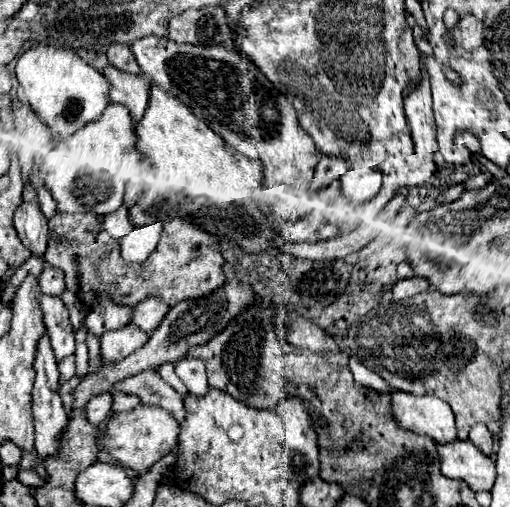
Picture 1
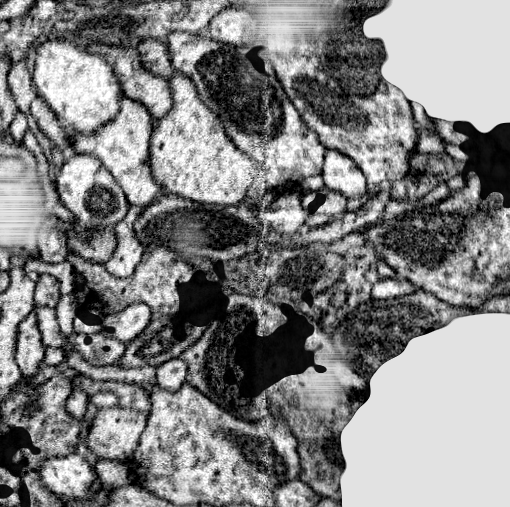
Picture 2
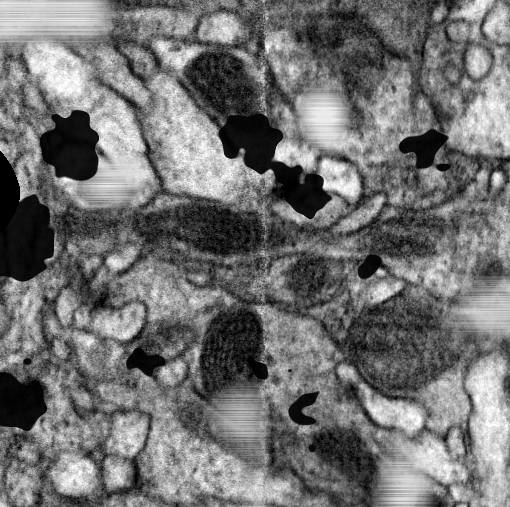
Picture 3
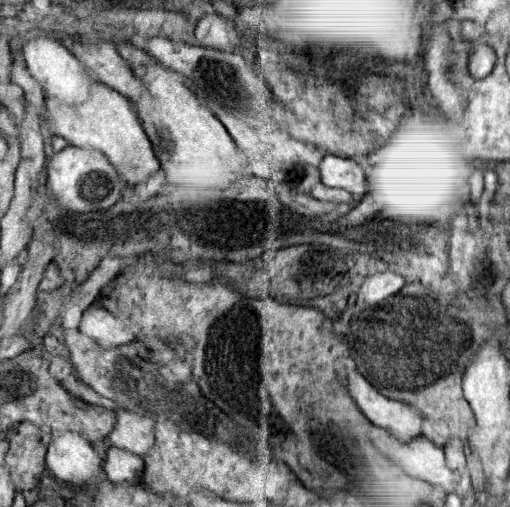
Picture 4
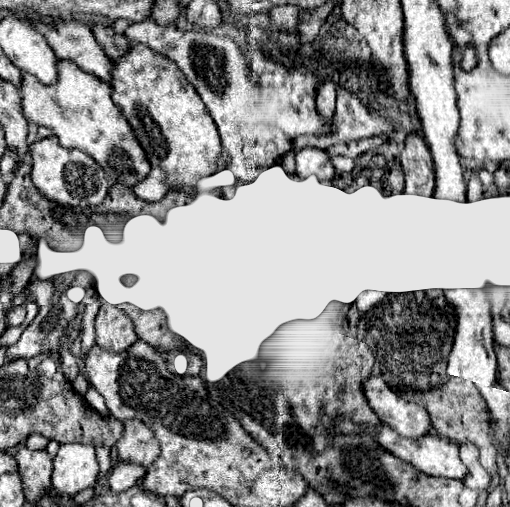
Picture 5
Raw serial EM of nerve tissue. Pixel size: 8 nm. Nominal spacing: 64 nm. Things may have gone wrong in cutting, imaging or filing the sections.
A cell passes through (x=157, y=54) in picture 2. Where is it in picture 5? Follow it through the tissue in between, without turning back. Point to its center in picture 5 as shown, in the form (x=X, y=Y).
(x=115, y=45)

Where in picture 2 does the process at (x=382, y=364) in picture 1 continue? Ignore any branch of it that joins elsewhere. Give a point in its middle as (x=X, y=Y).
(x=394, y=345)

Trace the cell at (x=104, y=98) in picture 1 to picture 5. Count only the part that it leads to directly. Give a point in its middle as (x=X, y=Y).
(x=16, y=36)

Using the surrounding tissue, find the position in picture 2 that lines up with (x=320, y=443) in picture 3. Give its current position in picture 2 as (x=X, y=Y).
(x=323, y=449)

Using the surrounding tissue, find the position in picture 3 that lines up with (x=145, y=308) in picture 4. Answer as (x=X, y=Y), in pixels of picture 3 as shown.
(x=149, y=303)

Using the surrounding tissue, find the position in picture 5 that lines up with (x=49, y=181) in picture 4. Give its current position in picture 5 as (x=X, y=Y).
(x=35, y=170)

